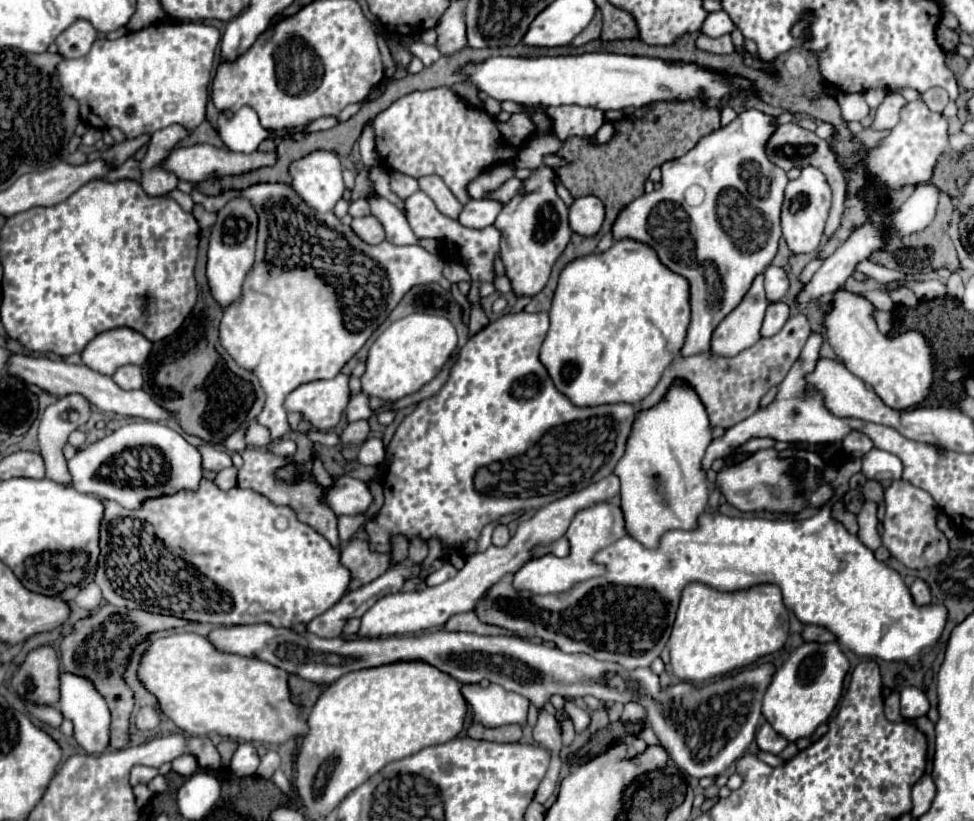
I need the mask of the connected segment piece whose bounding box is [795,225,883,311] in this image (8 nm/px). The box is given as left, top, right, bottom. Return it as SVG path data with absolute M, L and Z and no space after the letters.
M863 225L863 227L855 229L855 231L849 235L849 239L847 239L845 243L841 243L841 247L837 247L837 251L835 251L831 257L827 257L827 261L819 267L819 271L811 277L811 281L809 281L807 285L803 285L803 289L797 293L797 297L795 297L797 309L803 311L811 301L815 301L815 299L819 299L819 297L825 297L825 295L831 297L833 291L841 289L843 283L845 283L845 279L855 271L855 263L867 259L867 257L871 255L871 251L875 251L875 249L881 247L883 239L881 239L881 235L879 235L879 229L881 229L881 227L875 227L875 225Z

